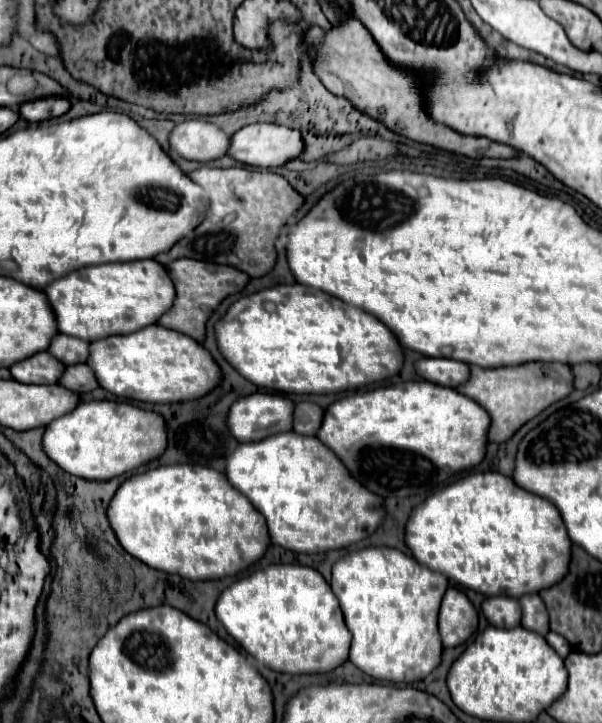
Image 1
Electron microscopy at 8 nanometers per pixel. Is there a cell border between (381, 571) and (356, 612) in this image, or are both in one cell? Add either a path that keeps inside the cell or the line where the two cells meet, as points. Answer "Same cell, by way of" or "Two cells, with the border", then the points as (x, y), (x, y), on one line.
Same cell, by way of (365, 578), (361, 589), (350, 599)

